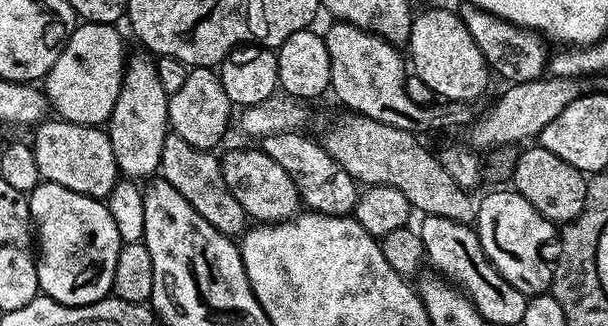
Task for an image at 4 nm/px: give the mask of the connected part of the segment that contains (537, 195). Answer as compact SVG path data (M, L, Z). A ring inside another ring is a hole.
M540 144L530 145L528 148L516 155L516 162L513 163L511 175L512 189L522 194L537 211L548 221L554 224L568 224L583 212L586 195L591 191L591 186L585 183L586 175L579 168L567 164L560 156L547 152Z

